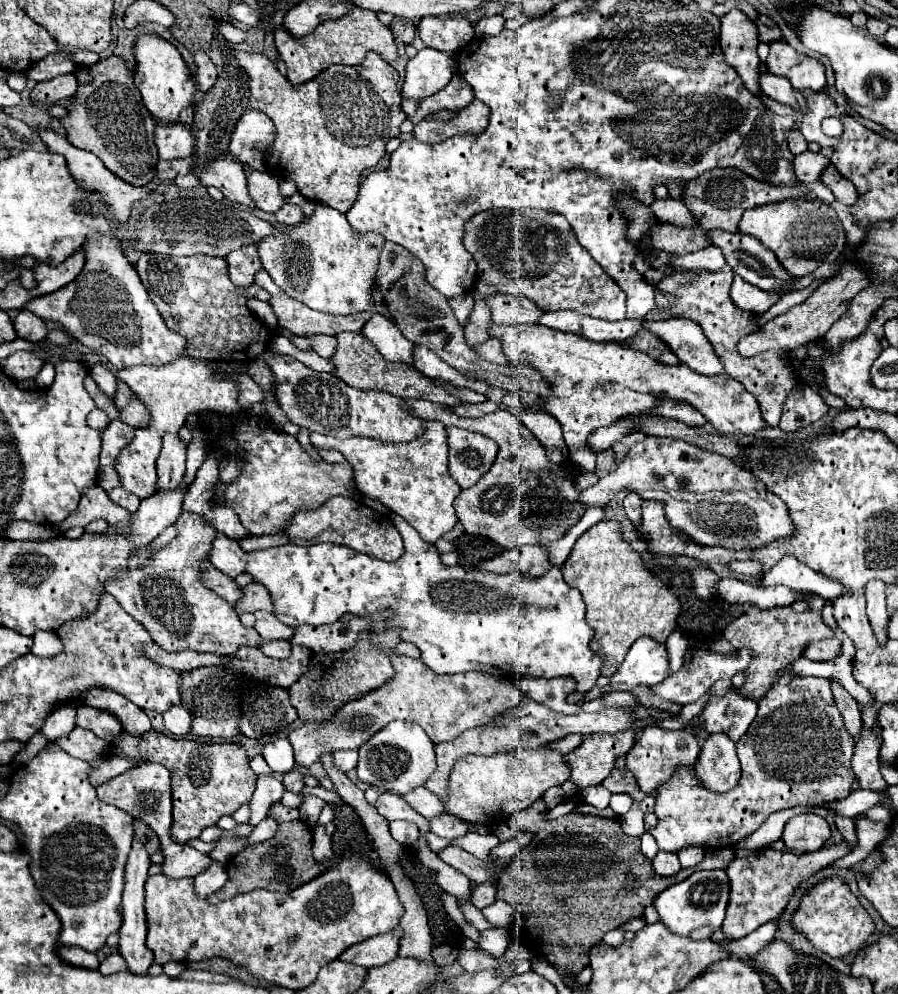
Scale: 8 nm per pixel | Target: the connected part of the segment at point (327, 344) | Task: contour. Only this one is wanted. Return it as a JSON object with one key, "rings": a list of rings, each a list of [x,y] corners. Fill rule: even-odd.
{"rings":[[[311,335],[309,341],[311,341],[313,351],[317,351],[321,357],[325,359],[333,357],[335,347],[337,347],[337,339],[333,335]]]}

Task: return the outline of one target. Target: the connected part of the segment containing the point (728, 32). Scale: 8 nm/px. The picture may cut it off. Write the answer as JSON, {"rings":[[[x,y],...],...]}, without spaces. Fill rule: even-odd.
{"rings":[[[731,9],[721,17],[721,51],[725,61],[739,73],[745,87],[759,93],[759,57],[757,57],[757,27],[741,11]]]}

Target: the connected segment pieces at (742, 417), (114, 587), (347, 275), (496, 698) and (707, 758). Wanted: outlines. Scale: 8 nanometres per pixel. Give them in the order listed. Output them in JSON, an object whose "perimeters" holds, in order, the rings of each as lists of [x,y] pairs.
{"perimeters":[[[[491,321],[489,335],[503,343],[511,365],[525,363],[539,371],[551,391],[541,397],[539,407],[553,415],[569,447],[569,459],[583,473],[595,469],[595,455],[587,449],[587,437],[605,425],[611,425],[623,415],[647,411],[659,399],[669,397],[685,401],[701,411],[719,433],[725,435],[755,435],[767,423],[761,417],[757,399],[729,375],[699,375],[687,365],[663,365],[649,355],[625,347],[617,341],[595,343],[571,333],[559,333],[543,325],[497,325]]],[[[183,511],[177,519],[177,537],[165,549],[161,549],[157,553],[145,551],[145,547],[133,551],[127,573],[121,579],[111,579],[105,587],[107,593],[111,593],[117,599],[117,603],[135,621],[139,621],[147,629],[147,633],[151,633],[151,639],[167,651],[193,649],[199,653],[209,651],[209,653],[219,653],[219,655],[233,655],[243,645],[259,647],[263,643],[261,635],[253,627],[243,627],[235,609],[227,601],[217,597],[213,591],[209,591],[199,579],[199,575],[201,575],[199,565],[201,565],[201,561],[207,559],[215,533],[217,531],[201,515]]],[[[317,205],[315,215],[291,231],[283,231],[281,227],[275,229],[279,235],[261,241],[259,257],[263,269],[289,297],[315,311],[331,315],[355,315],[369,309],[371,285],[379,265],[381,247],[385,243],[383,237],[377,233],[355,233],[345,215],[327,205]]],[[[391,655],[395,677],[359,697],[357,701],[347,701],[339,707],[331,721],[315,725],[313,721],[303,723],[293,729],[287,737],[295,749],[295,761],[311,767],[319,761],[323,753],[333,753],[339,749],[359,749],[367,743],[379,729],[395,719],[419,723],[433,743],[445,743],[457,739],[463,731],[487,725],[499,713],[513,709],[525,697],[523,691],[511,680],[489,673],[467,673],[467,675],[437,675],[433,669],[423,665],[421,659],[405,655]]],[[[723,733],[709,735],[701,745],[701,753],[693,771],[695,779],[705,789],[715,793],[727,793],[739,783],[741,777],[735,743]]]]}

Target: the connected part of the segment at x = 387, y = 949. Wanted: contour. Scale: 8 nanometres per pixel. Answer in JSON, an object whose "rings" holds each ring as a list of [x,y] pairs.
{"rings":[[[387,933],[351,945],[339,955],[339,961],[343,959],[347,963],[371,969],[393,961],[397,957],[397,951],[399,951],[399,939],[393,933]]]}

